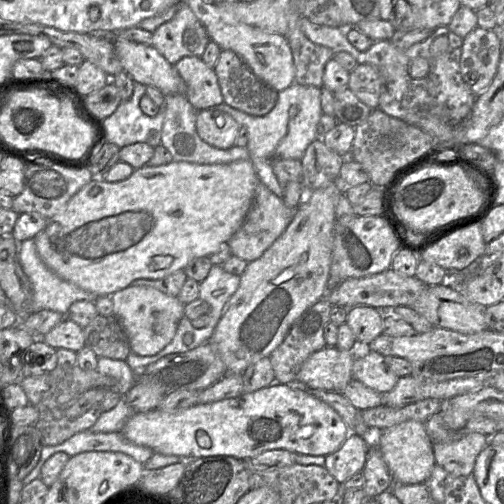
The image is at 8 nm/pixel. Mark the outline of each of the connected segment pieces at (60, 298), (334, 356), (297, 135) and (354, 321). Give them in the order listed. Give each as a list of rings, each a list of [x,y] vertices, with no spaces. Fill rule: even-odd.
[[[34,238],[19,243],[19,262],[33,287],[29,314],[53,310],[67,315],[74,302],[94,302],[100,296],[64,280],[49,269],[38,255]]]
[[[336,345],[326,346],[303,362],[296,380],[310,388],[342,392],[353,379],[355,357],[356,352],[342,350]]]
[[[294,82],[278,92],[275,106],[264,116],[250,115],[225,103],[213,107],[230,114],[241,127],[246,128],[247,149],[259,181],[280,198],[283,198],[284,190],[273,172],[271,161],[273,158],[301,160],[310,143],[317,139],[317,125],[323,114],[320,94],[320,88]]]
[[[357,305],[348,309],[346,323],[358,340],[359,347],[366,345],[383,333],[383,317],[377,308]]]

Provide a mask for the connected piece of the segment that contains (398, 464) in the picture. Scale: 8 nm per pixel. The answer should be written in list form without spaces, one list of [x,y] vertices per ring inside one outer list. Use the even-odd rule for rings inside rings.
[[[409,420],[377,432],[377,447],[393,478],[394,483],[422,484],[430,477],[436,464],[433,443],[424,422]]]

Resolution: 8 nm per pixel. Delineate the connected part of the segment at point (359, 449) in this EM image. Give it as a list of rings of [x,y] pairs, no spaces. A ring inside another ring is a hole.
[[[349,433],[337,451],[325,456],[324,467],[342,484],[364,469],[367,453],[368,444],[363,437]]]

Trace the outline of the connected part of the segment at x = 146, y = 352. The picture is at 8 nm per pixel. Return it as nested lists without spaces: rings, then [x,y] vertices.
[[[130,285],[111,295],[114,316],[121,324],[131,351],[140,356],[152,356],[164,349],[174,338],[184,316],[184,307],[178,297],[168,295],[150,286]]]

